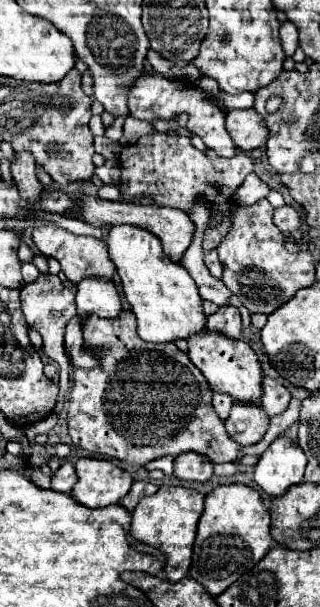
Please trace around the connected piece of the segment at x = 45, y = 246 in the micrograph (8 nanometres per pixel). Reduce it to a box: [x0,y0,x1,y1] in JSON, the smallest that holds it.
[32,225,114,283]

